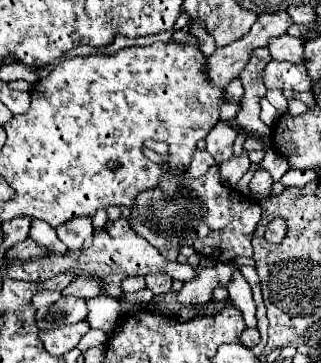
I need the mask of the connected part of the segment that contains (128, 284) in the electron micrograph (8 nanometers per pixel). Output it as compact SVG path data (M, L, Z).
M128 276L122 280L122 290L124 292L138 292L142 290L146 284L144 284L144 278L142 276Z

